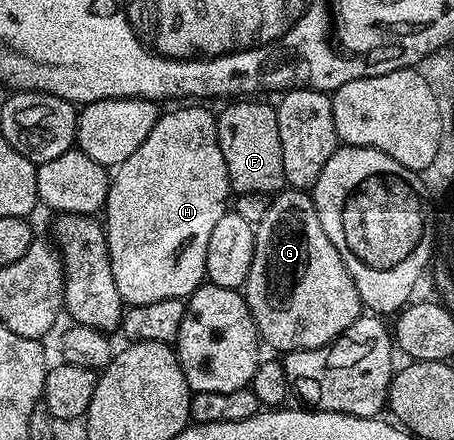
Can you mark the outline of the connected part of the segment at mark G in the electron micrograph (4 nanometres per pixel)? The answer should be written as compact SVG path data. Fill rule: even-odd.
M291 188L281 190L269 201L266 216L262 216L255 228L254 260L242 293L248 300L257 334L279 352L317 350L330 345L346 332L346 328L350 328L350 324L354 324L356 318L361 317L362 303L338 248L330 244L330 236L326 236L322 229L322 220L318 220L311 193Z

